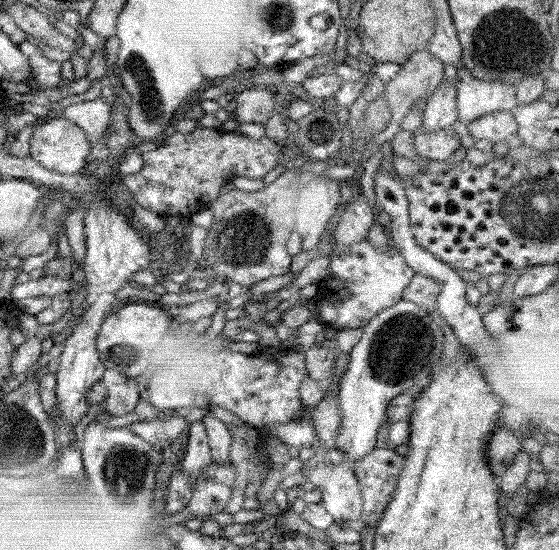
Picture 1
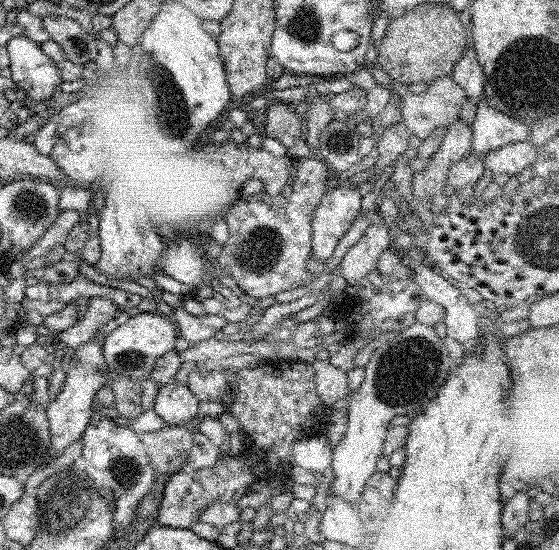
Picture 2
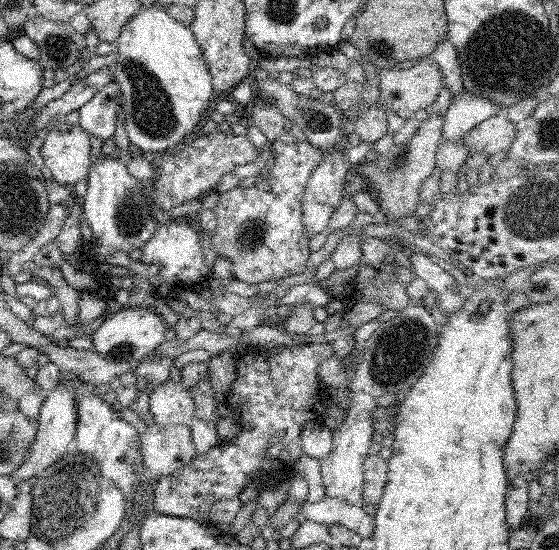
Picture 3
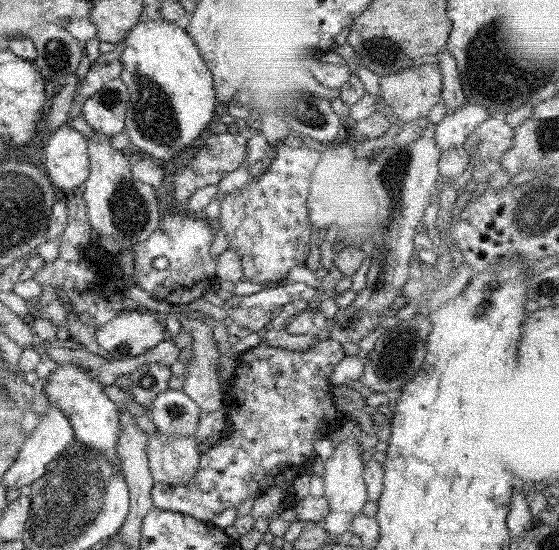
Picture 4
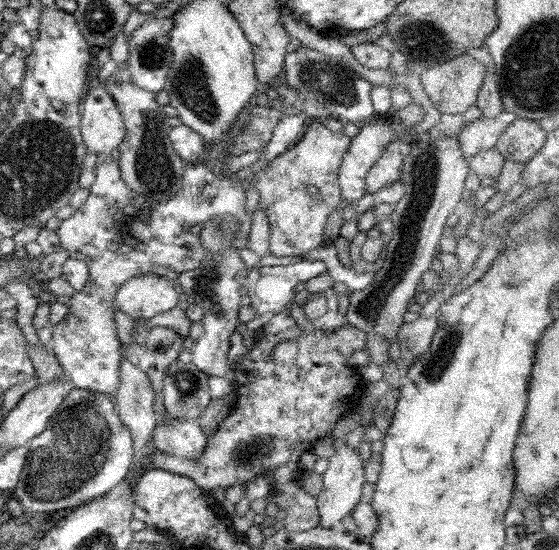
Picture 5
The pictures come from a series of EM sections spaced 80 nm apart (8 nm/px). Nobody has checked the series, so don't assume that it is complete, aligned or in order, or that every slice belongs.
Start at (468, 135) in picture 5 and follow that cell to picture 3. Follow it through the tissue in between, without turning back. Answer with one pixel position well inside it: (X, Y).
(466, 112)

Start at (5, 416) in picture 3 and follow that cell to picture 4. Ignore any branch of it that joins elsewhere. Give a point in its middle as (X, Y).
(2, 454)

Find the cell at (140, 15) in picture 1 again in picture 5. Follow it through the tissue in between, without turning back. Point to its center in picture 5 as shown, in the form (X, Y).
(212, 79)

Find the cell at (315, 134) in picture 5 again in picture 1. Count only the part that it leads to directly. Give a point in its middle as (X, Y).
(247, 242)

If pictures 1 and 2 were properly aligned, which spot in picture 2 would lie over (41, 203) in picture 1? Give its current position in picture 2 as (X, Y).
(57, 206)

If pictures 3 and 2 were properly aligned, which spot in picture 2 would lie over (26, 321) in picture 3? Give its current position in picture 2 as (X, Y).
(35, 323)

